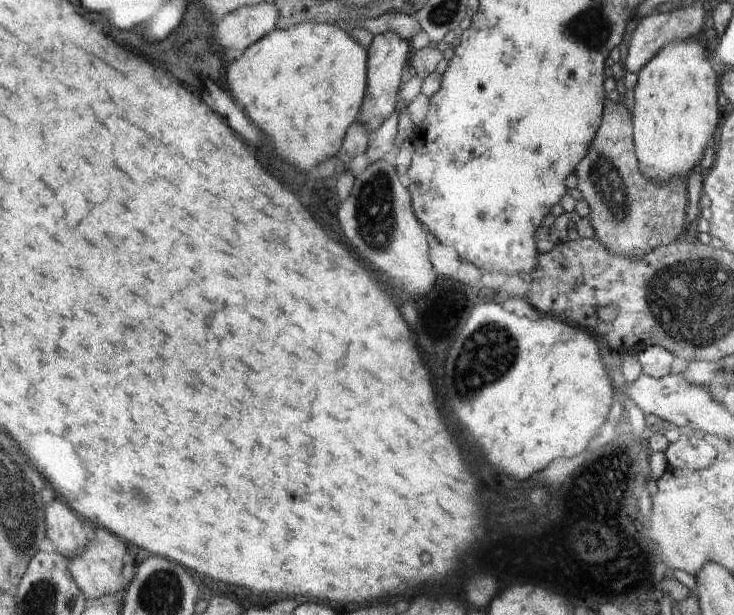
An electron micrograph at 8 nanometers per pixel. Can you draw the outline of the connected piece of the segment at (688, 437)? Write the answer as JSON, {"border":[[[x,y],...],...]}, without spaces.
{"border":[[[681,431],[679,440],[669,443],[665,455],[669,468],[699,471],[714,462],[717,450],[704,439],[703,434]]]}

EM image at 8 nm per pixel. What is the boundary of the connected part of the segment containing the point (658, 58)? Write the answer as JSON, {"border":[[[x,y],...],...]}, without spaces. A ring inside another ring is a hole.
{"border":[[[686,39],[670,43],[660,49],[656,56],[638,73],[634,90],[634,108],[631,111],[633,120],[633,143],[640,174],[655,185],[665,185],[672,179],[688,182],[689,175],[698,170],[704,151],[718,128],[718,89],[712,62],[708,60],[705,49]]]}

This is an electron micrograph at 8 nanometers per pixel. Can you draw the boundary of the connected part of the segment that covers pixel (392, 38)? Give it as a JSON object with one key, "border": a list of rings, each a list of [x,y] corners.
{"border":[[[386,33],[374,36],[367,49],[366,94],[356,122],[360,123],[371,135],[395,112],[397,94],[401,88],[402,67],[406,64],[408,52],[410,52],[409,43],[396,33]]]}

